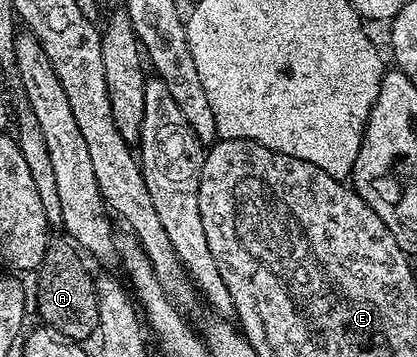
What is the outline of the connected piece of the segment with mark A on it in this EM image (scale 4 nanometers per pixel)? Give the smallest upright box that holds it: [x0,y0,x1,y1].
[35,238,99,341]

